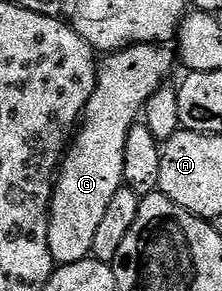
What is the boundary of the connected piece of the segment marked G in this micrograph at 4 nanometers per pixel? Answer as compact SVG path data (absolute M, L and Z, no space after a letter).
M128 45L98 64L95 91L59 166L49 204L47 243L58 266L79 263L92 254L95 230L115 191L123 187L127 135L142 116L147 99L170 80L173 61L175 65L174 50L164 45Z

